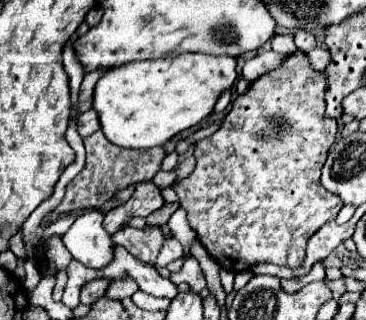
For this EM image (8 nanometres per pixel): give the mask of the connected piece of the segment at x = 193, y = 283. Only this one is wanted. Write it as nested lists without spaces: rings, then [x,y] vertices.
[[[186,257],[184,267],[182,267],[178,273],[172,273],[172,275],[170,275],[170,281],[172,281],[174,285],[188,283],[192,289],[196,289],[196,293],[200,293],[200,291],[206,287],[204,273],[202,273],[202,269],[200,269],[200,263],[198,263],[194,257]]]

